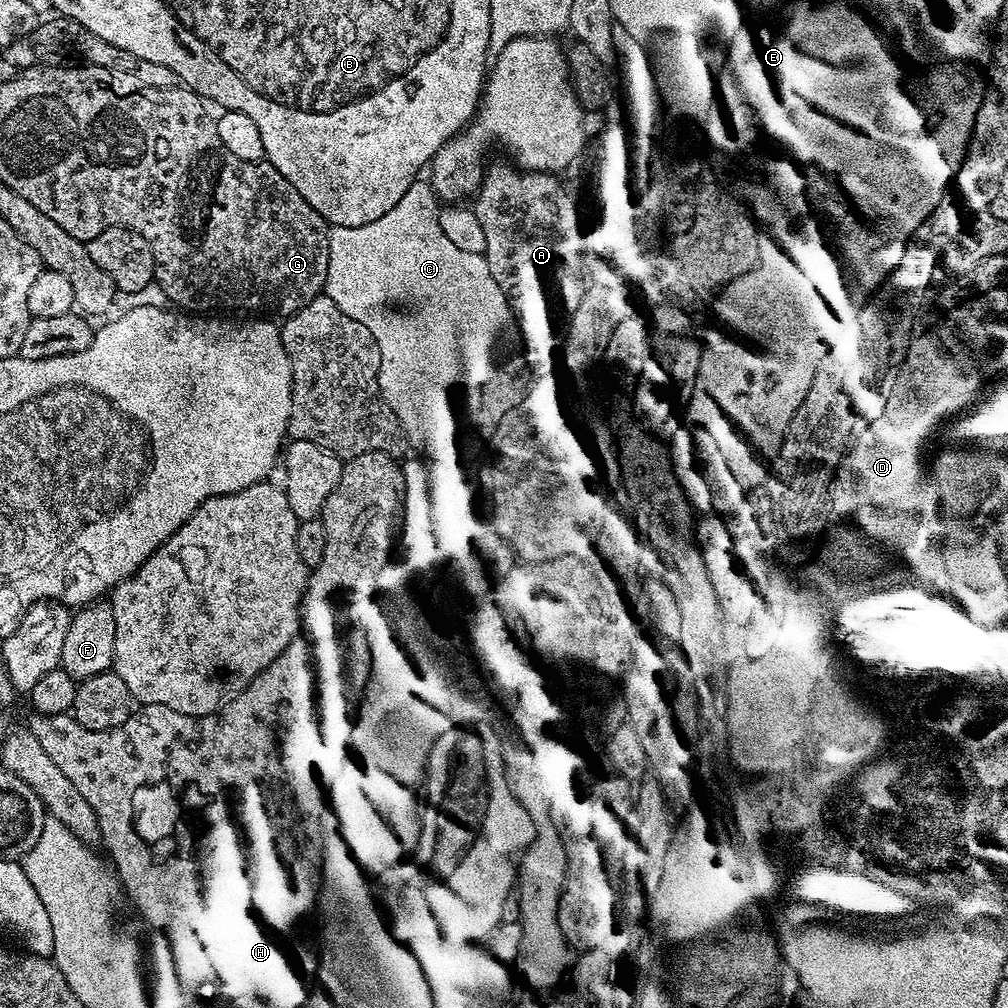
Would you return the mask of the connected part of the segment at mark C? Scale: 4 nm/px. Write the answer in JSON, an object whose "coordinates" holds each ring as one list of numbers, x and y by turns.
{"coordinates":[[417,178,406,190,406,194,402,194,398,206,394,206,394,210,386,210,386,214,382,214,382,218,357,228,333,227,328,238,328,277,324,283,324,292,335,302,338,310,342,310,350,318,362,322,362,326,366,326,366,330,370,330,380,351,380,393,384,395,387,404,392,407,393,414,400,420,407,443,411,447,413,444,414,447,421,448,425,452,423,455,433,465,456,464,463,452,471,450,472,443,479,436,491,437,498,422,502,422,502,418,506,414,510,414,510,410,514,410,514,406,523,398,526,391,526,379,524,380,519,366,514,361,504,360,501,362,500,368,496,365,496,339,503,334,504,328,513,327,514,324,512,308,508,304,508,295,500,289,498,282,494,282,494,274,490,274,490,266,484,255,458,250,458,247,450,242,449,238,446,238,446,234,439,228,437,213,436,191,433,190,427,179]]}

